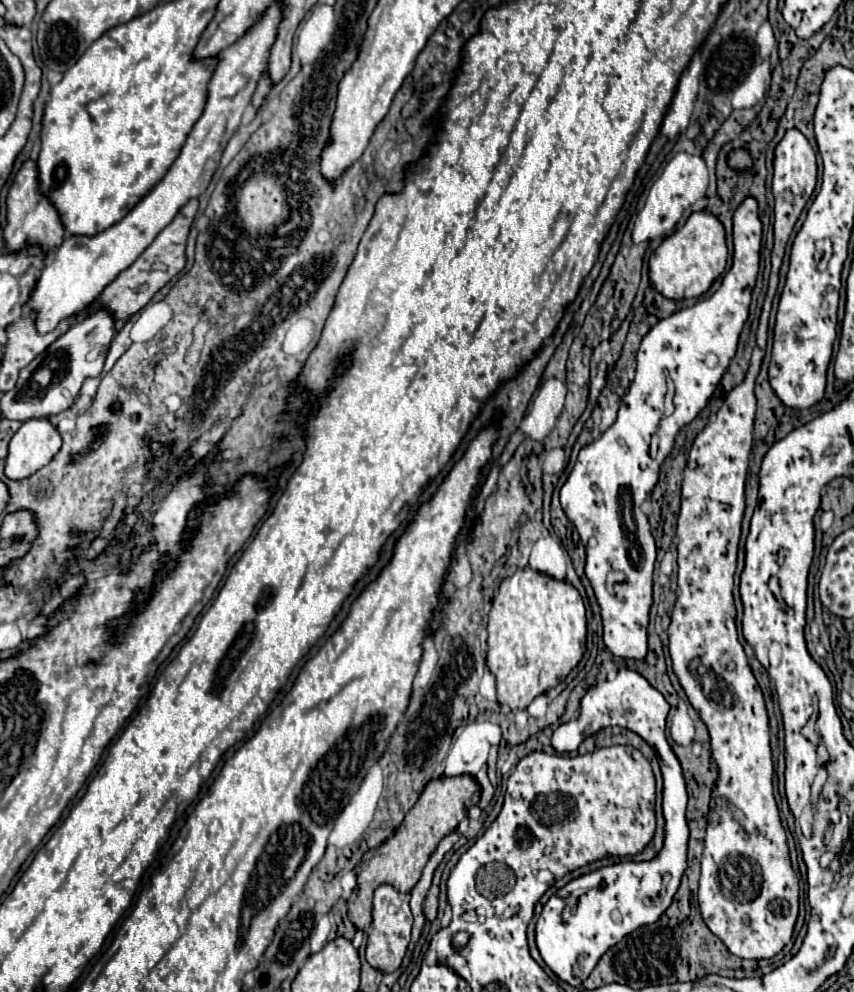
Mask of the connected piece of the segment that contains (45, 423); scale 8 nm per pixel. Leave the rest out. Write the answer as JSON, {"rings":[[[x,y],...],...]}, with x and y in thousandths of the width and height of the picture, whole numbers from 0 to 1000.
{"rings":[[[56,422],[28,424],[9,447],[5,479],[14,485],[30,483],[54,471],[70,451],[73,441]]]}

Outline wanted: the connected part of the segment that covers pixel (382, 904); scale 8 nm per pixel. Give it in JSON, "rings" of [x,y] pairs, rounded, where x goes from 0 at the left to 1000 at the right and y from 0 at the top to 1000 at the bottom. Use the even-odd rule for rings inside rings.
{"rings":[[[445,892],[438,898],[436,906],[436,939],[429,951],[429,969],[433,971],[433,975],[447,981],[461,981],[475,963],[480,936],[482,936],[482,918],[478,914],[478,908],[459,892]]]}

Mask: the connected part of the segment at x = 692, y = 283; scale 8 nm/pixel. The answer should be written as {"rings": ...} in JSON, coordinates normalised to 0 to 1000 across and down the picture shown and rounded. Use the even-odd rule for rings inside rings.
{"rings":[[[829,213],[810,215],[801,229],[775,243],[775,247],[763,255],[761,285],[780,301],[808,301],[820,299],[834,287],[834,283],[848,273],[852,261],[850,237],[845,225]]]}

